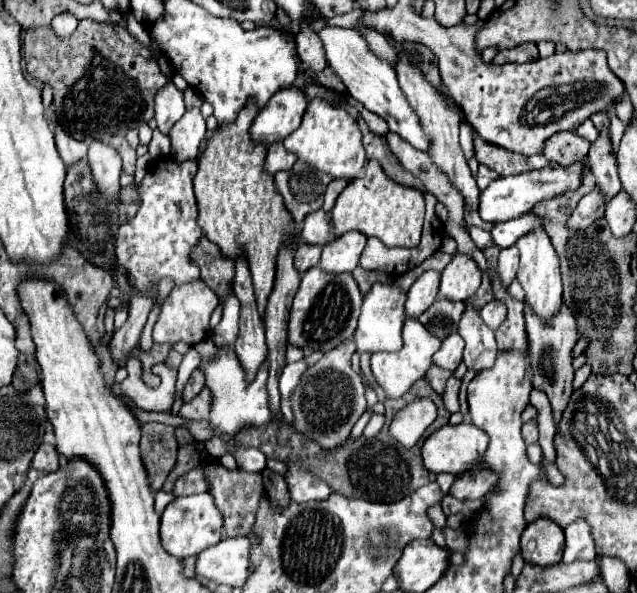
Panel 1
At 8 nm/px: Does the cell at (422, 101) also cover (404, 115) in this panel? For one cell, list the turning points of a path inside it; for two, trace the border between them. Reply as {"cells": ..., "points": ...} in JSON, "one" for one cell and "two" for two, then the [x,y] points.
{"cells":"two","points":[[395,67],[402,92],[404,92],[411,107],[415,109],[416,114],[420,117],[423,129],[431,136],[429,154]]}

